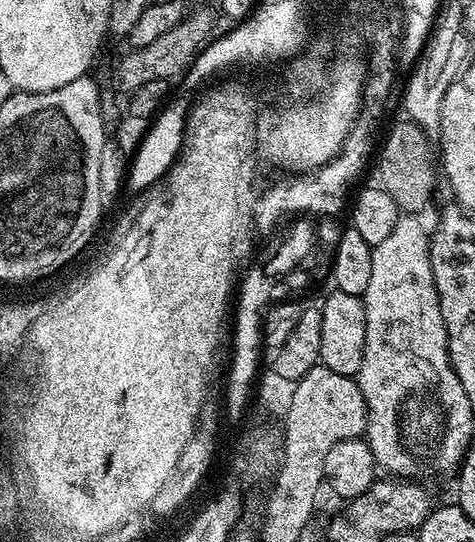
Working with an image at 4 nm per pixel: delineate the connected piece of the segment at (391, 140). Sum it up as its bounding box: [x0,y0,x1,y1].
[371,119,439,215]

